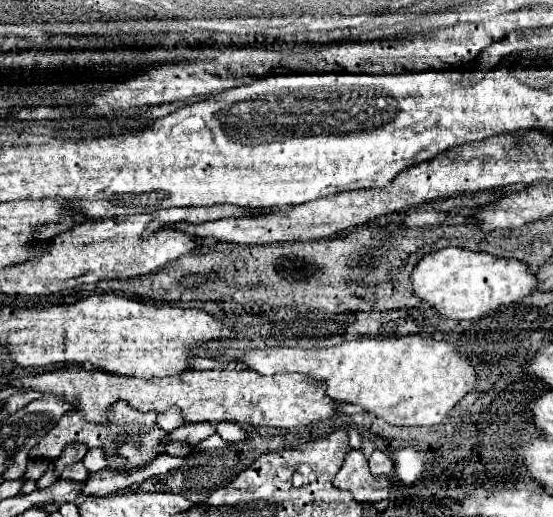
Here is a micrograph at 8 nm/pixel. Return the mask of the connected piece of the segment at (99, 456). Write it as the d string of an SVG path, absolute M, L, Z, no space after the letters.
M89 449L83 461L85 461L85 467L93 467L93 473L109 467L109 457L103 449L101 451L99 449Z

